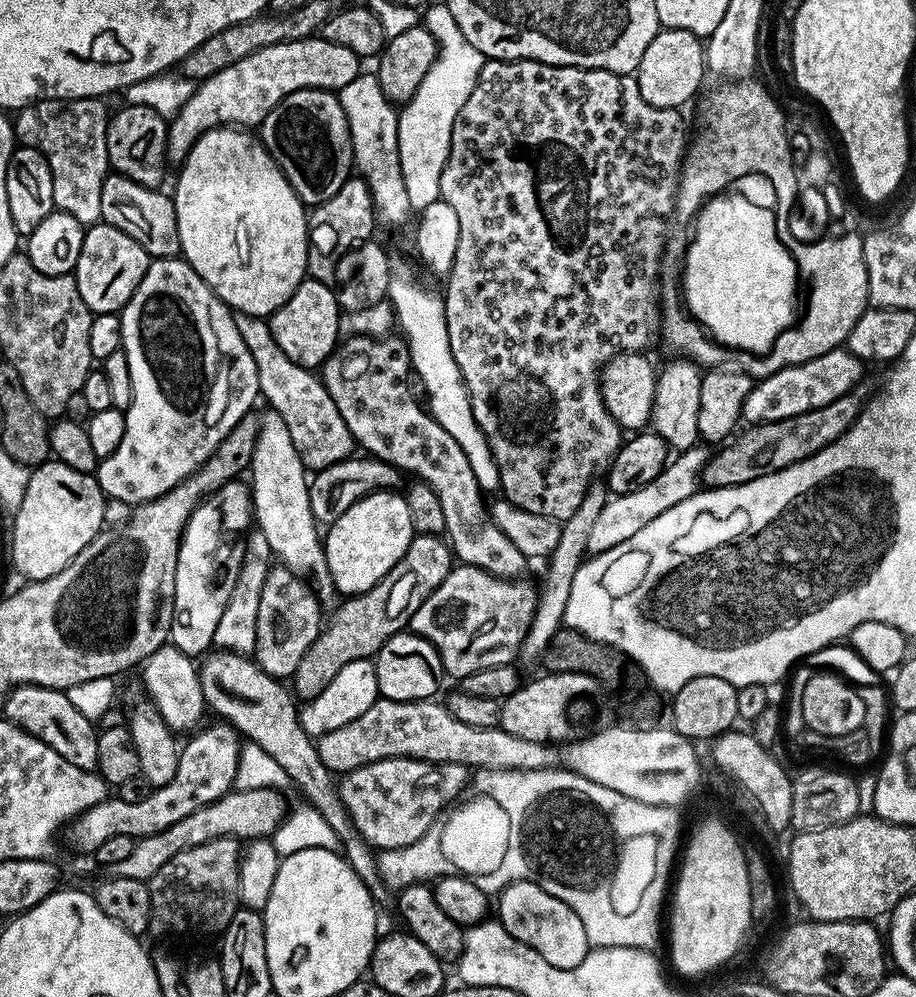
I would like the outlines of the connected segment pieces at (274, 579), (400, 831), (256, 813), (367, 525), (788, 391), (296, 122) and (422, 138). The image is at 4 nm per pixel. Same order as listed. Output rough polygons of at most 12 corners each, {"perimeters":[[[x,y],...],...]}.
{"perimeters":[[[271,569],[254,659],[290,678],[322,631],[321,601],[301,577]],[[399,756],[343,773],[365,842],[405,848],[459,792],[466,764]],[[283,791],[227,792],[139,837],[111,875],[146,882],[174,854],[271,837]],[[399,491],[354,502],[322,536],[333,589],[370,590],[406,554]],[[841,346],[757,379],[743,423],[778,422],[853,391],[865,365]],[[303,88],[259,125],[305,206],[353,175],[335,91]],[[436,2],[422,24],[438,45],[398,112],[412,210],[440,199],[454,118],[486,59]]]}

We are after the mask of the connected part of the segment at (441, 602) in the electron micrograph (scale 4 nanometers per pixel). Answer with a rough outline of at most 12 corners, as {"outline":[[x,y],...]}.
{"outline":[[457,563],[411,631],[449,677],[512,664],[537,585]]}

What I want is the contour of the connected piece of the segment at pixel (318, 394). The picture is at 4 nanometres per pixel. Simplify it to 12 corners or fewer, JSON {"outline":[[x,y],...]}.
{"outline":[[235,313],[260,396],[282,414],[305,469],[358,445],[323,379],[274,342],[267,319]]}

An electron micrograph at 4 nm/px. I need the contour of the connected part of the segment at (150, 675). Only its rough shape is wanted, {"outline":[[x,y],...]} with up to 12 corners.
{"outline":[[169,642],[142,665],[142,688],[173,732],[201,723],[198,664]]}

